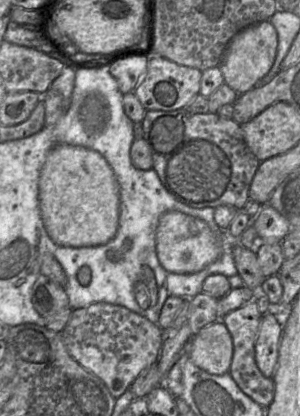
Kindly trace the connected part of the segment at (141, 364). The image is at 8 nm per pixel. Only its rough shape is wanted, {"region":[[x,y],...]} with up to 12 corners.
{"region":[[124,306],[72,311],[71,357],[117,400],[158,358],[162,329]]}

